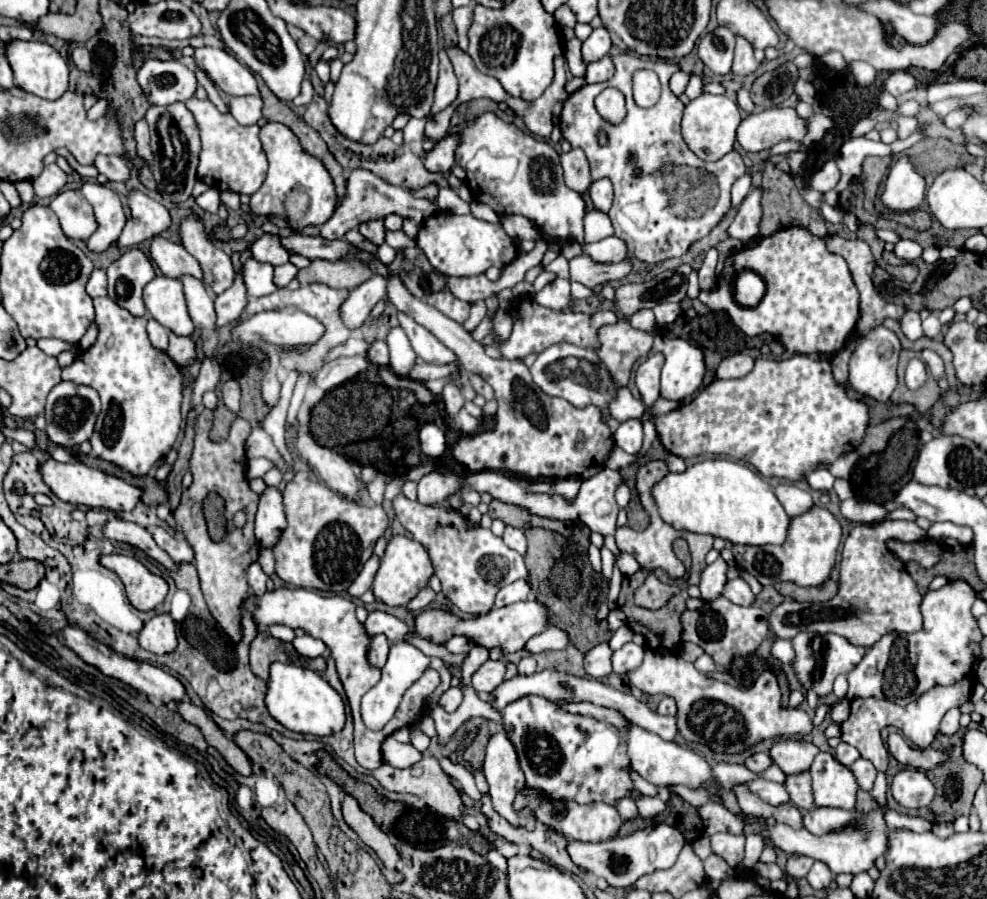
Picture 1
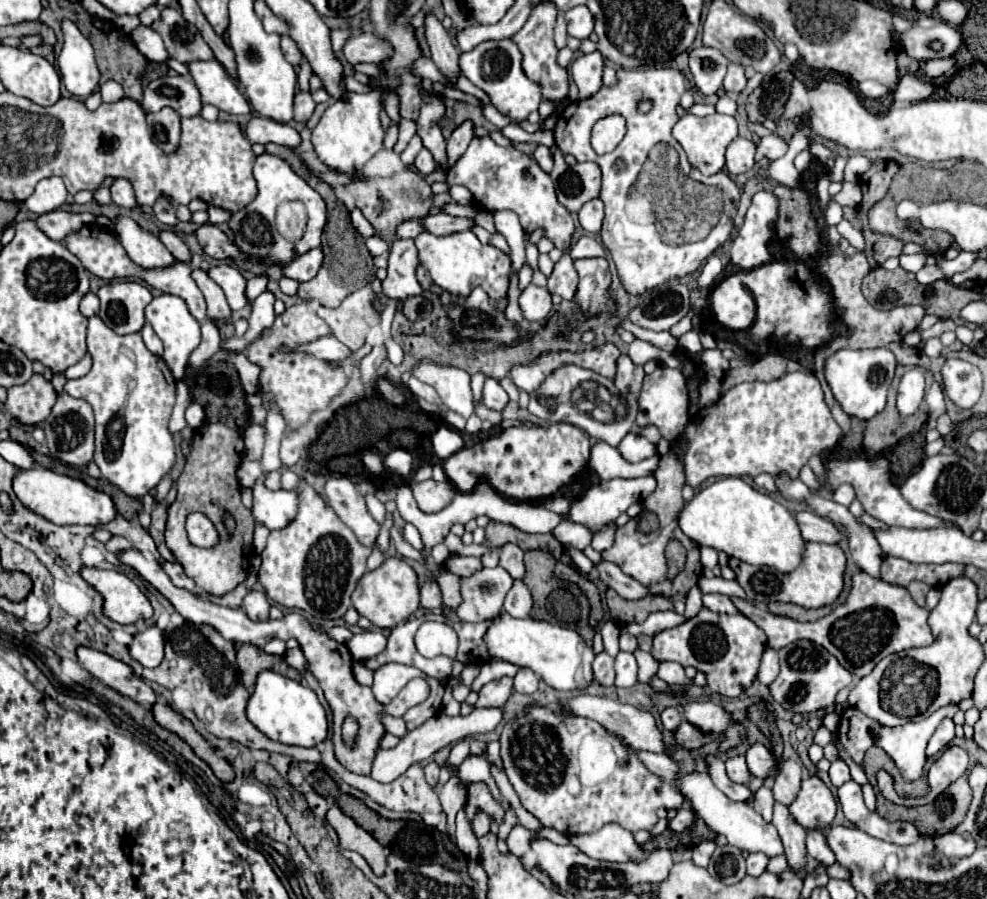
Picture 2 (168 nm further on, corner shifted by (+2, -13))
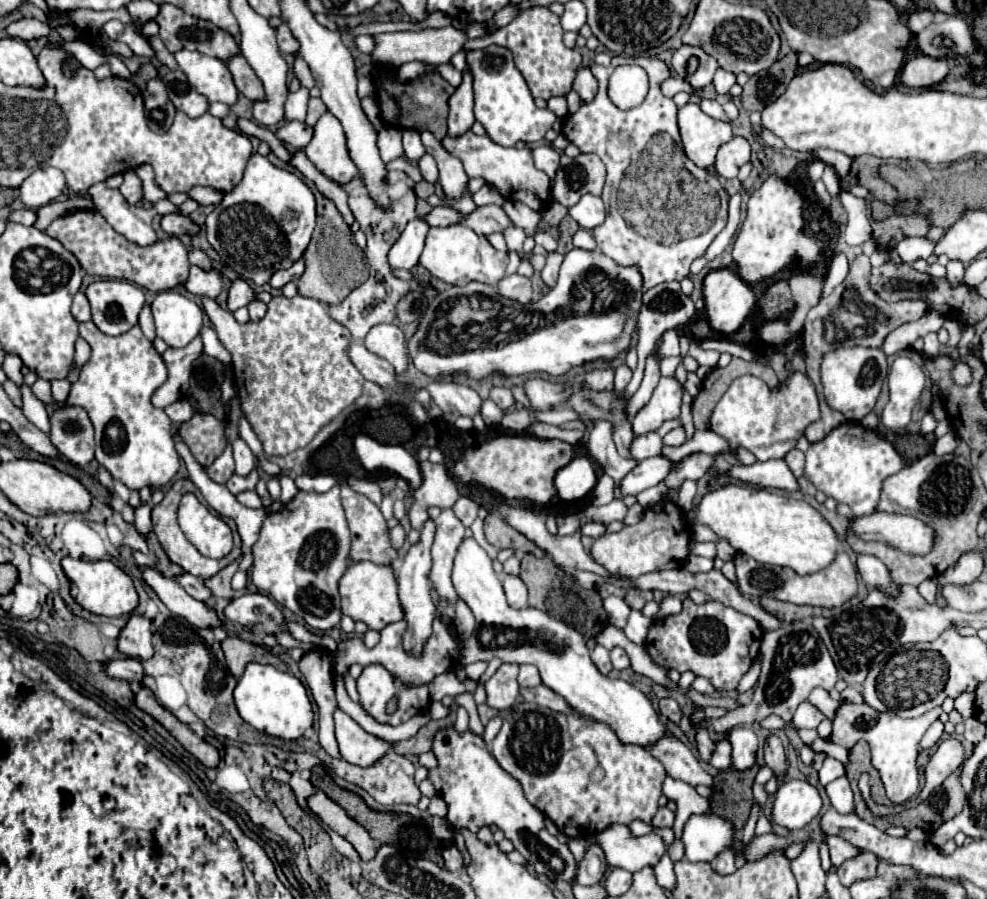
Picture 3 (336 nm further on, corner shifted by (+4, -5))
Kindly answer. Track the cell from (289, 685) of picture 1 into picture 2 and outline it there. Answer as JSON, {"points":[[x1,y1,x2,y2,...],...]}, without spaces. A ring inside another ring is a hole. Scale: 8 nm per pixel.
{"points":[[262,671,258,675,254,691,246,705,246,715,258,731,262,731,272,741,284,745,314,747,316,743,322,743,328,735,326,711,320,705,316,693,310,687,304,687,302,683,292,681,274,671]]}

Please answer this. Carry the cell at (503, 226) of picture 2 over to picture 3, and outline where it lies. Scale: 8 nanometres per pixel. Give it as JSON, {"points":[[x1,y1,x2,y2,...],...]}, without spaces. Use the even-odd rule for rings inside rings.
{"points":[[484,185,478,193,474,193,472,199,476,205,498,205,498,207,502,207,506,201,494,187,488,187,488,185]]}

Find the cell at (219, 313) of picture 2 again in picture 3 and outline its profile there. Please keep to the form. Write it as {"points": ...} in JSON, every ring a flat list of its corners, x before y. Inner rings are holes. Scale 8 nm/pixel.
{"points":[[302,295,288,297,274,297,268,303,268,313,260,323,254,323,254,331,246,331,244,325,236,323,234,315,224,309,216,299,200,297,202,309,210,317,218,339,226,345,226,349,232,353,232,371,234,371,234,383,238,387,240,407,246,413,248,421,252,423,258,439,264,445,264,455,286,455,292,453,312,441,312,437,318,433,322,425,332,421,344,407,354,403,354,399,362,393,364,377,360,371,350,363,344,347,350,343,350,331,336,323,324,303,316,299,308,299]]}

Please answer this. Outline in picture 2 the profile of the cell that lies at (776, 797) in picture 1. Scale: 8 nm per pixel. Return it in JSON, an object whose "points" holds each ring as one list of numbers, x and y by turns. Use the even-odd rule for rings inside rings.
{"points":[[774,805,774,819,772,825,778,829,784,853,788,857,788,865,794,873,802,873,806,867,806,829,800,827,786,805]]}

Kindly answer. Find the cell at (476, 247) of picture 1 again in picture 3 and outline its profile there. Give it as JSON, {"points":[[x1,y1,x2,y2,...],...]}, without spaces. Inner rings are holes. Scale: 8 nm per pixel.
{"points":[[448,225,448,227,430,227,426,235,426,247,420,255,420,263,438,279,448,285,464,285,470,281,480,281,496,285,506,271,508,253,496,251,486,237,468,231,468,227]]}

